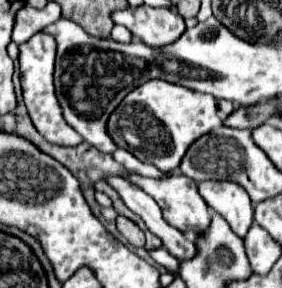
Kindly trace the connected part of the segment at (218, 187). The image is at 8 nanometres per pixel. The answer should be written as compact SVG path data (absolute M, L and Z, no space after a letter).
M202 181L198 183L198 191L226 219L236 235L244 237L248 233L248 227L254 223L254 209L248 193L240 185L230 181Z

